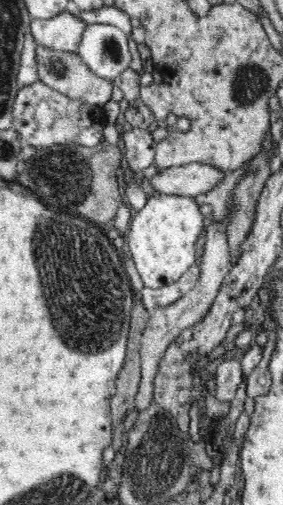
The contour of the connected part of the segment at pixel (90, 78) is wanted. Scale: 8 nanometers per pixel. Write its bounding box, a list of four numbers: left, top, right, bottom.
[36,46,114,106]

